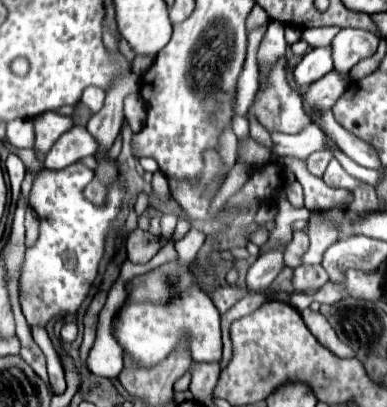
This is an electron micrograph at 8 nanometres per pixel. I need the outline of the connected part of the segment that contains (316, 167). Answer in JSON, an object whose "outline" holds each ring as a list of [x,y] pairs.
{"outline":[[[325,150],[313,152],[313,154],[305,160],[305,166],[307,166],[307,170],[309,170],[313,176],[323,178],[323,172],[325,172],[325,168],[327,168],[327,164],[329,164],[331,158],[333,158],[331,152],[325,152]]]}

